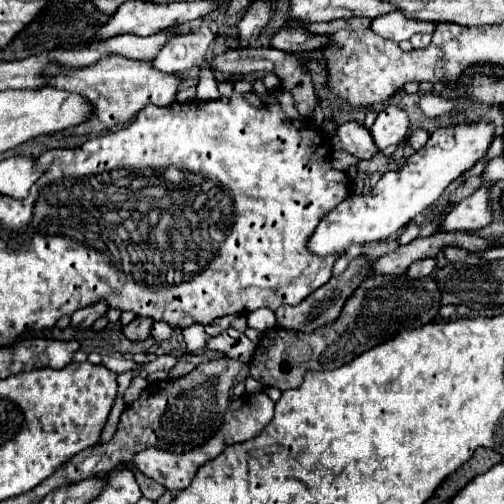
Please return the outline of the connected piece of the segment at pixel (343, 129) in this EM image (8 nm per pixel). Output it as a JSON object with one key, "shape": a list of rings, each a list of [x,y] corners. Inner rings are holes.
{"shape":[[[345,122],[339,126],[337,134],[333,136],[333,148],[351,152],[361,160],[369,160],[379,152],[377,146],[373,146],[373,136],[369,130],[357,122]]]}

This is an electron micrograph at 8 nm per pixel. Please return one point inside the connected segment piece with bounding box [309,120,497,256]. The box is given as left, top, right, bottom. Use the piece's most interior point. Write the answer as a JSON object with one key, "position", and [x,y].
{"position":[398,197]}

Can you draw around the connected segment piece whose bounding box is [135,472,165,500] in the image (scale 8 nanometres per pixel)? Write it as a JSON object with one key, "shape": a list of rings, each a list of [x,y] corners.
{"shape":[[[135,474],[135,478],[137,478],[137,484],[139,484],[139,488],[141,488],[141,492],[143,492],[143,496],[145,498],[149,498],[149,500],[157,500],[163,492],[165,492],[165,488],[161,486],[161,484],[157,484],[155,480],[151,480],[151,478],[147,478],[145,474]]]}

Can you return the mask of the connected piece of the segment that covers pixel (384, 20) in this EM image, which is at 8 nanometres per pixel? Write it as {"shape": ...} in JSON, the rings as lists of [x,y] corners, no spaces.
{"shape":[[[391,12],[381,18],[373,20],[373,32],[377,32],[383,38],[389,38],[393,42],[409,40],[413,34],[431,34],[435,30],[435,22],[425,22],[419,18],[409,18],[401,12]]]}

